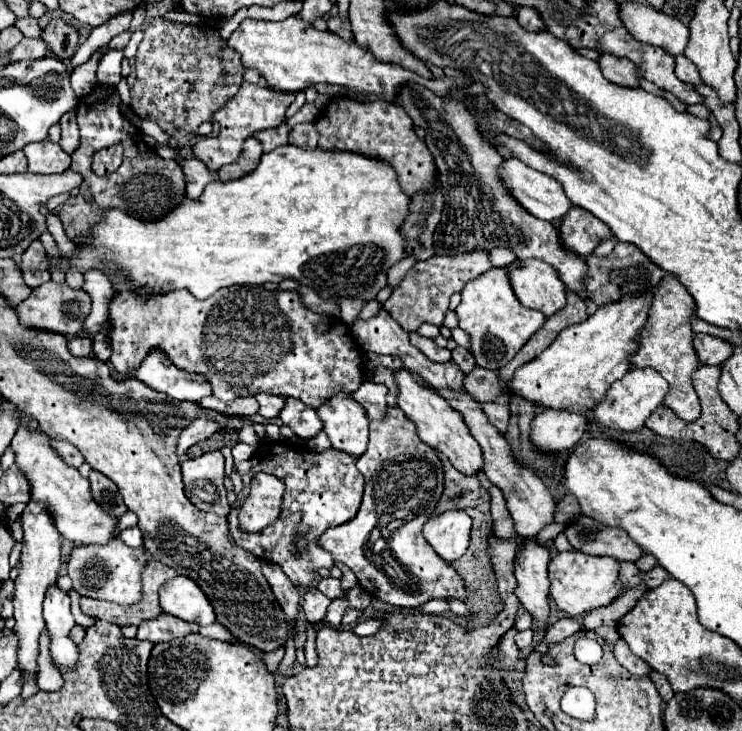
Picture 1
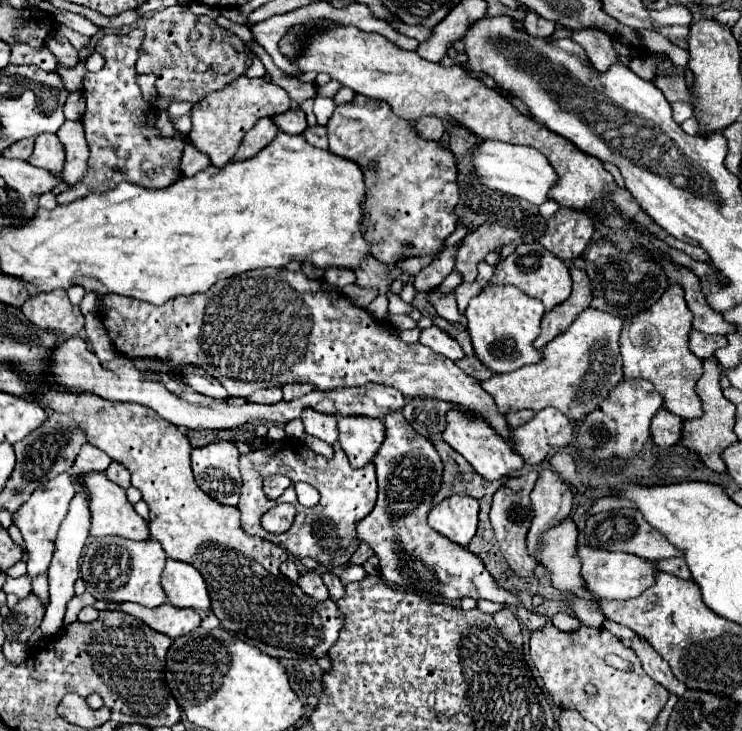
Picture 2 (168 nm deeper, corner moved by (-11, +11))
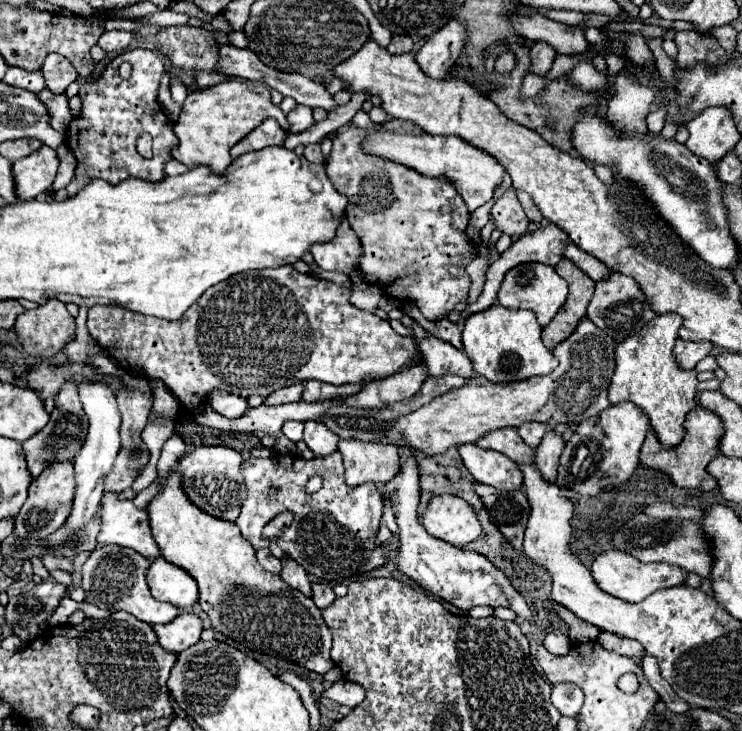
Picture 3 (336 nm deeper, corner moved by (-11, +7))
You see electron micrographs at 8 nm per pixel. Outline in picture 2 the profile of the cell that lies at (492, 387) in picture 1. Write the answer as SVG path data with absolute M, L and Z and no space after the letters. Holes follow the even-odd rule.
M466 356L466 358L462 358L462 360L458 360L456 362L458 364L458 368L464 372L464 374L468 374L468 376L472 376L472 378L476 378L476 380L488 380L490 376L492 376L492 372L488 372L488 368L484 368L484 364L480 364L480 360L476 358L476 356Z

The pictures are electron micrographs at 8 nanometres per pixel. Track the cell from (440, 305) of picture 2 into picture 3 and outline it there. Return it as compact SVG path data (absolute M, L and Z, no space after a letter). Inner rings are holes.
M352 122L338 128L332 152L326 162L326 174L334 188L348 196L346 218L364 248L360 270L372 284L378 284L384 294L398 300L414 300L428 320L442 320L456 308L458 302L466 300L470 288L470 278L464 268L476 252L466 238L466 226L470 218L466 204L456 188L448 184L448 180L430 180L430 176L420 176L420 172L414 168L404 168L402 164L392 164L390 160L380 160L378 156L368 156L360 148L366 132L370 130L358 128Z

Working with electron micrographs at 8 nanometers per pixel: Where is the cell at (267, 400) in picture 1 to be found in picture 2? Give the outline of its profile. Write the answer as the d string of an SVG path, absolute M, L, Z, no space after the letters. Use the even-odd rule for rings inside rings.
M306 382L286 384L286 386L282 388L282 392L284 392L284 400L294 400L294 398L300 398L300 396L304 396L304 394L308 394L308 392L312 392L312 390L316 390L316 386L306 384Z

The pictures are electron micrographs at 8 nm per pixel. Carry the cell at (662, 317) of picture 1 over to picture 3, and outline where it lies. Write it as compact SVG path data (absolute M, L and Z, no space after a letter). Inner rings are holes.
M658 314L654 320L650 320L636 336L630 336L628 340L624 340L622 344L616 346L616 370L614 370L614 376L612 376L612 384L608 388L608 400L612 404L618 404L618 402L624 402L624 400L632 400L634 404L638 404L650 418L650 424L658 436L658 440L670 448L674 446L676 442L680 442L684 438L684 420L686 420L686 414L694 408L696 404L696 386L698 386L698 378L696 378L696 370L682 370L678 364L676 364L676 358L674 358L674 344L676 344L676 338L678 338L678 330L680 330L680 324L684 320L680 320L678 314Z

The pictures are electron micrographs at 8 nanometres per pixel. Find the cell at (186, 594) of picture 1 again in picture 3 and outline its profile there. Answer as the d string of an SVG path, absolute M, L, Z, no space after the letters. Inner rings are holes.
M156 558L146 574L152 596L160 602L168 602L176 608L190 608L198 604L196 580L182 568L168 564L164 558Z

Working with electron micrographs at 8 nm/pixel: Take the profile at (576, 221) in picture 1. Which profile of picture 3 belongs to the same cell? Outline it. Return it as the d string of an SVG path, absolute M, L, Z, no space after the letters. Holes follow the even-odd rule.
M548 224L548 226L544 226L544 228L538 228L538 230L534 230L534 232L528 232L528 234L520 236L518 240L514 240L512 246L500 256L500 260L494 262L494 264L488 268L484 292L480 294L478 302L474 302L472 306L468 306L468 308L462 312L462 318L470 316L470 314L474 314L474 312L486 310L486 308L490 308L492 304L496 304L496 292L498 292L498 288L500 288L502 280L504 280L504 274L506 274L510 268L518 266L520 262L544 262L544 264L556 266L556 264L564 258L564 248L566 248L566 246L568 246L568 234L566 234L562 228L558 228L556 224Z

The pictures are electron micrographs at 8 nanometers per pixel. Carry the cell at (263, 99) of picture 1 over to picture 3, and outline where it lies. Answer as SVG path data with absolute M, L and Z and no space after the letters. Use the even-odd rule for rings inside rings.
M228 80L212 88L192 90L188 92L180 118L174 126L174 134L180 138L180 146L172 152L172 156L188 168L208 166L216 174L222 174L232 162L230 148L256 126L260 126L264 118L276 118L281 128L288 131L289 124L284 112L280 106L272 104L270 90L260 82Z

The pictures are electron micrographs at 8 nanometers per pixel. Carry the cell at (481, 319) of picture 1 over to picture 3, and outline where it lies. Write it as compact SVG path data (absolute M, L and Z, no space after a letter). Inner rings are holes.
M494 304L484 312L476 312L476 316L468 316L462 330L462 342L476 374L488 378L490 382L514 382L550 374L558 366L558 360L542 344L540 332L542 326L532 310L512 310Z

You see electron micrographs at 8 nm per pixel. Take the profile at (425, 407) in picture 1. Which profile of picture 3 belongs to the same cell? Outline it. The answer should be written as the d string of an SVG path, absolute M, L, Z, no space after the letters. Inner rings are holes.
M460 444L458 452L464 460L464 466L470 470L476 482L490 484L500 490L520 490L522 472L514 460L504 454L478 448L476 444Z

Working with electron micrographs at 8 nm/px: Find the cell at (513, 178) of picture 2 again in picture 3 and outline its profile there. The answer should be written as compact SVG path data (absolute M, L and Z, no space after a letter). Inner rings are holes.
M370 132L362 146L364 146L364 152L368 152L368 154L376 154L376 156L388 158L392 162L410 166L424 176L436 178L436 176L444 174L456 186L460 196L464 198L468 212L474 212L478 206L486 204L492 198L492 192L496 190L496 186L502 184L502 180L506 176L506 168L502 164L498 164L498 160L494 156L490 156L488 152L484 152L456 136L432 136L432 134L398 136L392 132Z

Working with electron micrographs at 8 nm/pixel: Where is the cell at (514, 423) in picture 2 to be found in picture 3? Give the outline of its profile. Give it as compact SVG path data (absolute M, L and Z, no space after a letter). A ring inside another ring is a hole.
M528 422L528 424L522 424L520 428L516 428L520 438L530 444L530 446L538 446L542 442L542 436L546 432L546 426L540 424L540 422Z

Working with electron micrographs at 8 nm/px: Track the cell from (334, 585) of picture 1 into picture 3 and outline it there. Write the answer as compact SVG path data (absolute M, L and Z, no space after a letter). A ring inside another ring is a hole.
M322 582L312 584L312 600L316 602L318 608L328 608L334 602L334 598L336 594L328 584L322 584Z

